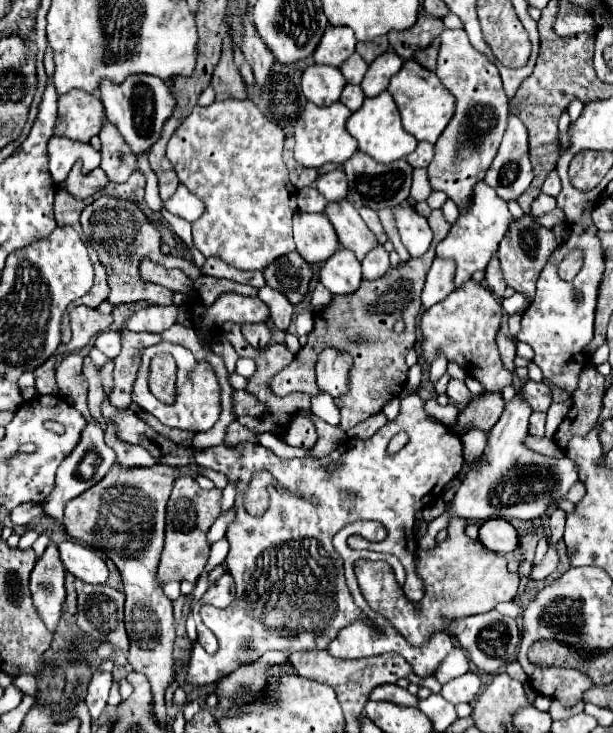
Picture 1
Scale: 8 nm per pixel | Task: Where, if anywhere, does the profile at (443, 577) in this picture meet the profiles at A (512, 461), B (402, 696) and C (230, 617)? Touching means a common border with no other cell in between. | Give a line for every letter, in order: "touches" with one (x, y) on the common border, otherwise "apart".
A: touches (458, 517)
B: apart
C: touches (420, 579)

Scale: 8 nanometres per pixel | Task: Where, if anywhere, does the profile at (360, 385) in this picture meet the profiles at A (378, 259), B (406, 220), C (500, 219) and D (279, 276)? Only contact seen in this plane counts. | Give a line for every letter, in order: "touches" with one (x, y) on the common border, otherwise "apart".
A: touches (377, 277)
B: touches (430, 242)
C: touches (440, 240)
D: apart

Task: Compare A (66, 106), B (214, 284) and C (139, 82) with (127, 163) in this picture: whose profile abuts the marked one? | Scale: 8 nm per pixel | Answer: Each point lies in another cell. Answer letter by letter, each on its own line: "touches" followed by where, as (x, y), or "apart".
A: touches (101, 125)
B: apart
C: touches (121, 135)

